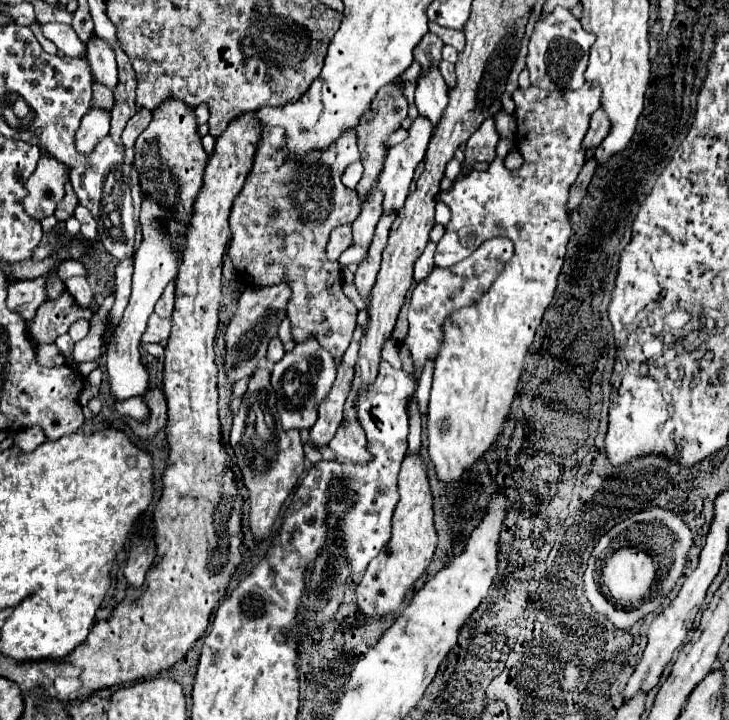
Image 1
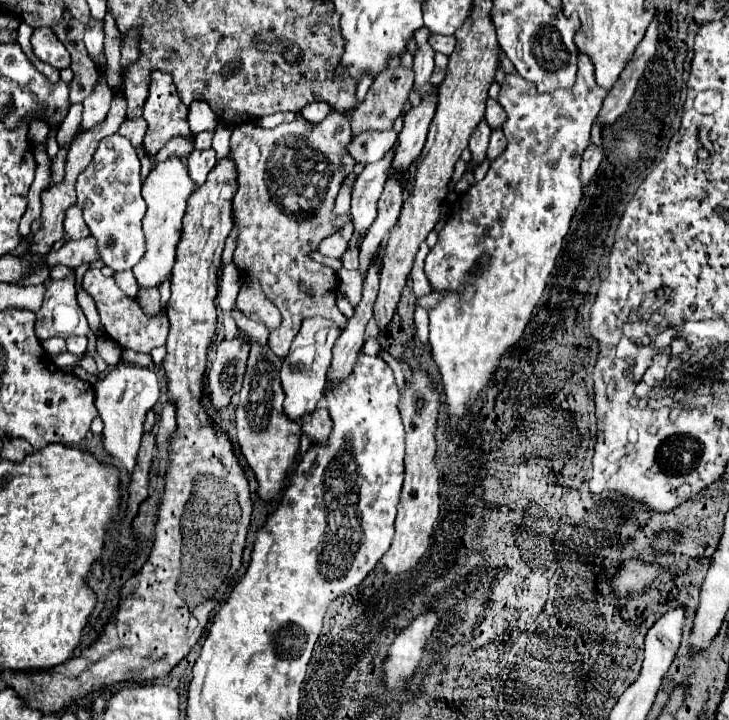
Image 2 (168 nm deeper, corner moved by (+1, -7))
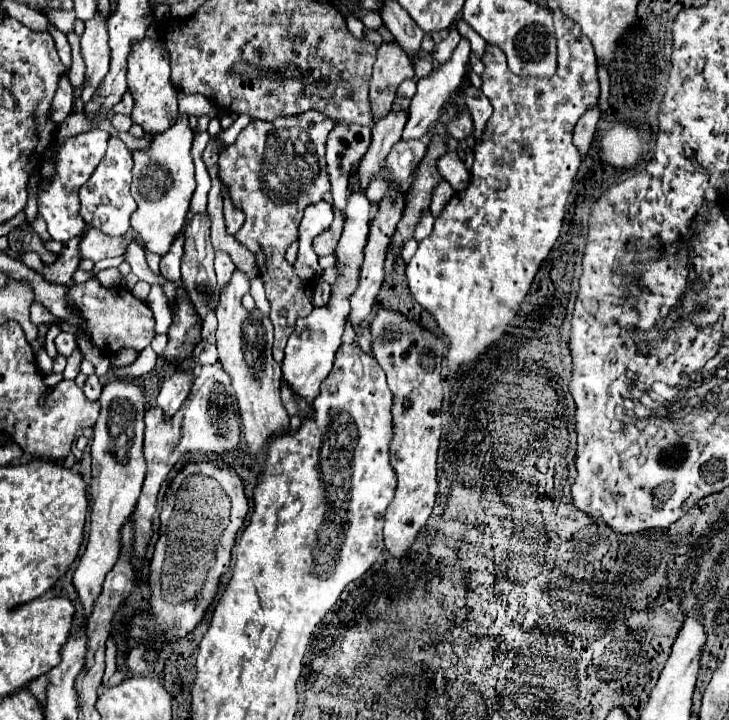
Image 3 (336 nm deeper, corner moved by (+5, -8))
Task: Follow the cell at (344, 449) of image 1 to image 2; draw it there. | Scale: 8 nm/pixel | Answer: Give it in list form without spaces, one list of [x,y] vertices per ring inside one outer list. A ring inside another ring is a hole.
[[[325,400],[319,402],[319,406],[313,414],[307,414],[301,420],[301,430],[309,436],[311,442],[327,442],[329,440],[329,434],[333,430],[333,420],[329,416]]]

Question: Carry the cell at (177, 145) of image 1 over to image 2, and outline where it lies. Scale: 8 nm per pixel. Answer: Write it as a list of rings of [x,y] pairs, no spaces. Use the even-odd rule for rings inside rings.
[[[153,72],[153,86],[149,88],[149,102],[145,102],[143,118],[149,128],[143,140],[143,148],[153,158],[175,136],[191,136],[187,124],[189,108],[181,102],[169,74]]]

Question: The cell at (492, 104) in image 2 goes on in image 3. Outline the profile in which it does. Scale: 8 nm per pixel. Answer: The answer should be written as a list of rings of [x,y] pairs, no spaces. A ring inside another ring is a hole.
[[[475,87],[465,89],[463,101],[467,103],[465,107],[467,107],[467,109],[469,109],[469,113],[471,113],[474,129],[473,135],[477,143],[479,143],[479,141],[481,141],[483,127],[485,127],[487,119],[489,119],[489,117],[491,117],[491,113],[493,113],[493,107],[491,107],[489,99],[481,93],[481,89],[475,89]]]

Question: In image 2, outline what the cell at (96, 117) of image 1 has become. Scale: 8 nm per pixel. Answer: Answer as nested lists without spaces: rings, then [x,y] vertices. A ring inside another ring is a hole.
[[[101,64],[99,70],[101,70],[101,82],[97,84],[97,90],[93,90],[93,94],[83,102],[83,122],[79,134],[103,124],[111,108],[113,92],[109,92],[109,86],[105,82],[105,64]]]

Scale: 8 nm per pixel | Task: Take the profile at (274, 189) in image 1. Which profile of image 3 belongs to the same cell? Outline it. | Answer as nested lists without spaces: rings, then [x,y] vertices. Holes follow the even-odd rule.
[[[305,111],[293,117],[277,117],[273,121],[261,121],[253,119],[237,137],[237,141],[229,147],[219,157],[219,177],[225,185],[229,185],[231,199],[233,203],[243,209],[247,215],[243,227],[237,231],[237,241],[243,243],[255,257],[257,257],[257,267],[259,273],[265,281],[265,291],[267,291],[267,301],[271,303],[271,321],[275,325],[275,343],[273,343],[273,359],[277,363],[283,361],[283,349],[285,343],[295,327],[295,321],[299,317],[309,315],[313,309],[311,305],[311,295],[313,295],[313,285],[297,279],[293,265],[285,261],[285,249],[291,245],[291,241],[297,241],[297,227],[301,221],[301,215],[309,203],[321,201],[323,193],[329,191],[329,177],[325,175],[325,139],[329,131],[333,129],[335,121],[329,119],[323,113],[317,111]]]

